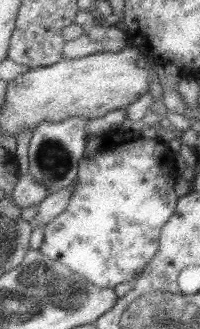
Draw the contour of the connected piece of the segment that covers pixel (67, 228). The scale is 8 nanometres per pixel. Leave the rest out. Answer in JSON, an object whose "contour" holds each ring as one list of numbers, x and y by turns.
{"contour":[[109,129,107,132,101,133,93,139,88,138,87,144,85,144,83,158,81,158,79,162,76,176,77,181,73,182,75,183,75,190,73,190,71,201,59,216,53,217,51,222,48,222,44,226,44,238,39,250,51,258,51,260,61,261,63,264,66,264,73,272,85,277,85,279,95,286,114,289,115,286,121,284,121,282,135,282,138,276,143,272,143,269,147,266,147,263,157,254,160,247,161,228,163,228,165,222,171,218,171,214,175,212,179,201,179,196,175,193,175,180,179,174,174,164,175,161,175,154,169,149,169,146,158,137,153,139,143,137,143,135,139,133,130,132,128,130]]}

